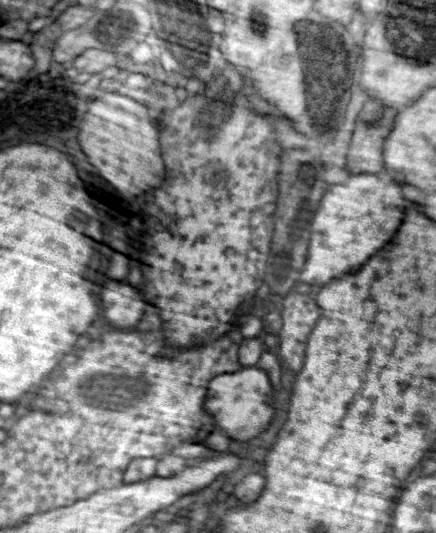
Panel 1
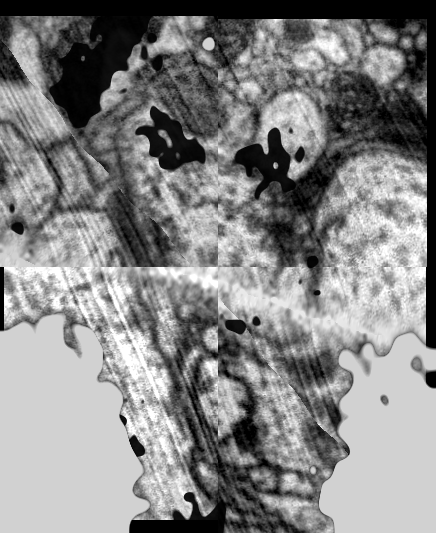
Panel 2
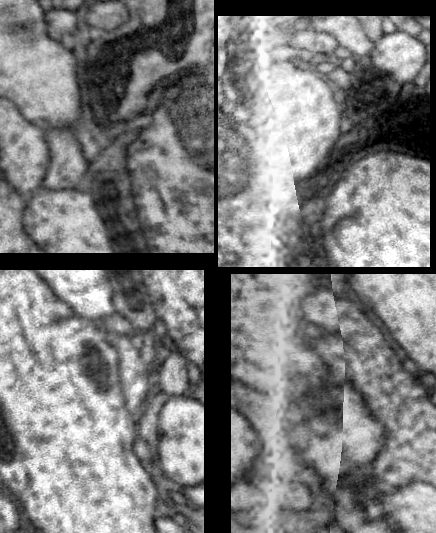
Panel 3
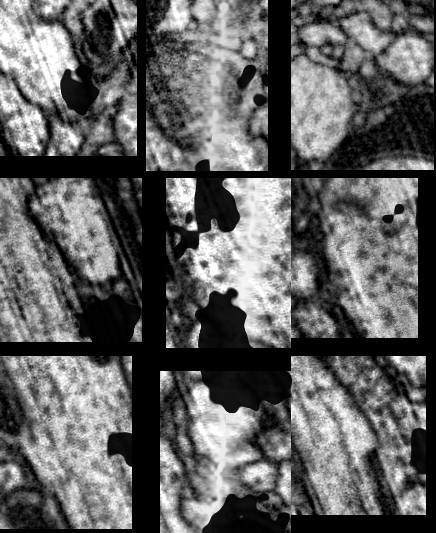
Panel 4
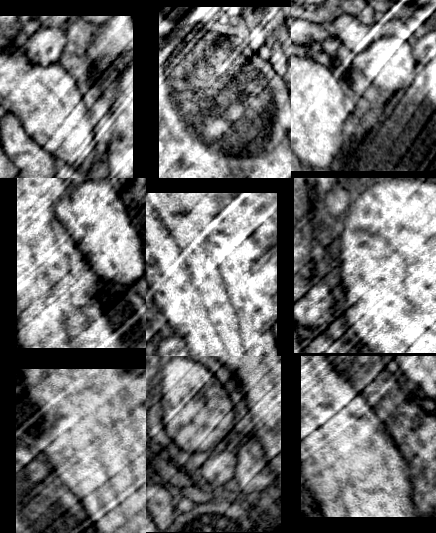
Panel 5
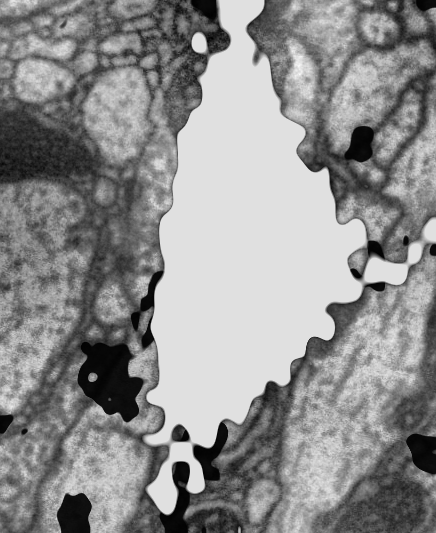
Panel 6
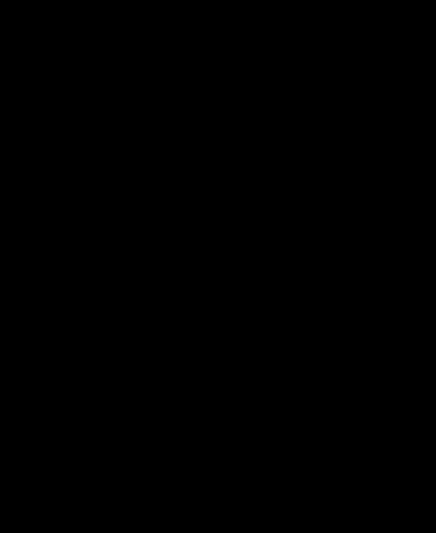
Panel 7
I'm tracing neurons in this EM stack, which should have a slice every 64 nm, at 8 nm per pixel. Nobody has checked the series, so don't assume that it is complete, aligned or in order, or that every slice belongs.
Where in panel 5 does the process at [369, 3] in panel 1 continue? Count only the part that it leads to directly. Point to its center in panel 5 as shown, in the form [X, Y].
[46, 47]

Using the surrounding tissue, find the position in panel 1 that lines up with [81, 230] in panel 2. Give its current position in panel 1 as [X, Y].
[354, 203]

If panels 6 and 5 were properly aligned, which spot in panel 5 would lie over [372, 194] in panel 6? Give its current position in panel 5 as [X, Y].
[83, 191]

